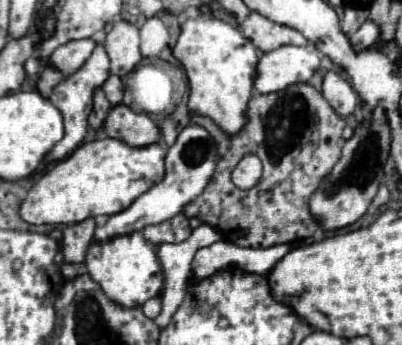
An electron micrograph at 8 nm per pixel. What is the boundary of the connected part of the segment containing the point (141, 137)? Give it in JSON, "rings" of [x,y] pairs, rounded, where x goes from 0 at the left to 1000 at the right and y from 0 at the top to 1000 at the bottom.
{"rings":[[[311,301],[276,313],[261,342],[256,383],[276,400],[316,412],[321,423],[371,423],[400,400],[396,365],[366,330],[331,325]]]}

